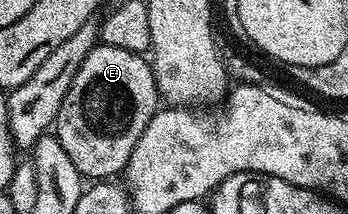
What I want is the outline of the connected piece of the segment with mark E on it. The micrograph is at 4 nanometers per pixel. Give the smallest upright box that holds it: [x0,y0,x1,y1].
[54,43,157,179]

